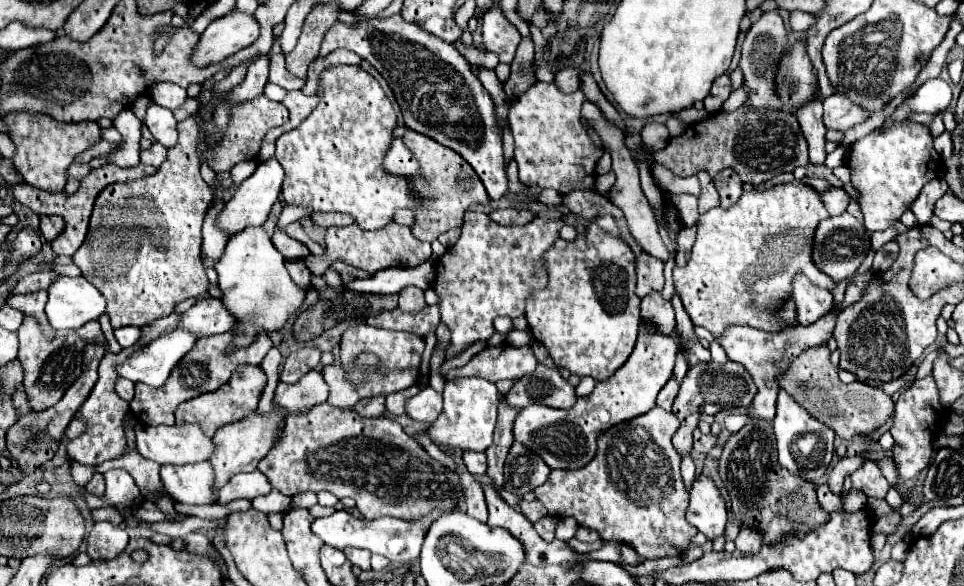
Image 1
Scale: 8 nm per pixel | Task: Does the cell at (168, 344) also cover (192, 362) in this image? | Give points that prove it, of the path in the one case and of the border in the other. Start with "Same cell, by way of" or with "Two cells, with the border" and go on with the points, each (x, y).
Two cells, with the border (136, 383), (144, 383), (154, 388), (164, 386), (168, 378), (171, 377), (172, 370), (175, 370), (180, 360), (199, 343), (201, 337)

